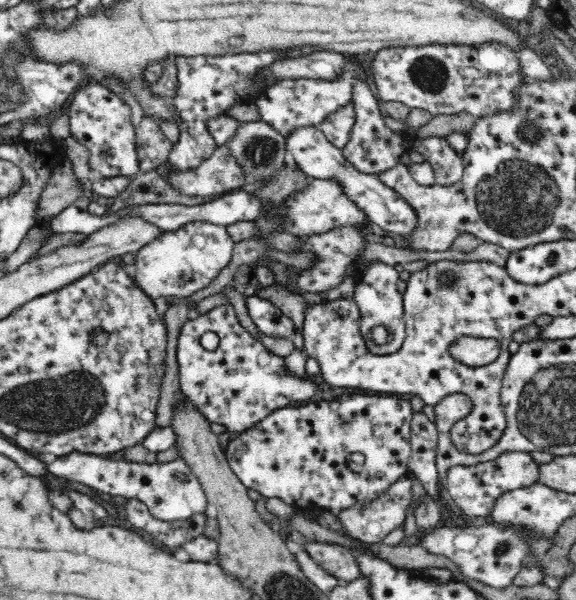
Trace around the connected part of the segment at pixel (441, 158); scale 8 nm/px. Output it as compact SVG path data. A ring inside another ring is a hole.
M419 137L413 141L413 151L421 153L423 161L433 167L435 185L449 187L461 181L465 173L463 155L459 155L445 137Z

